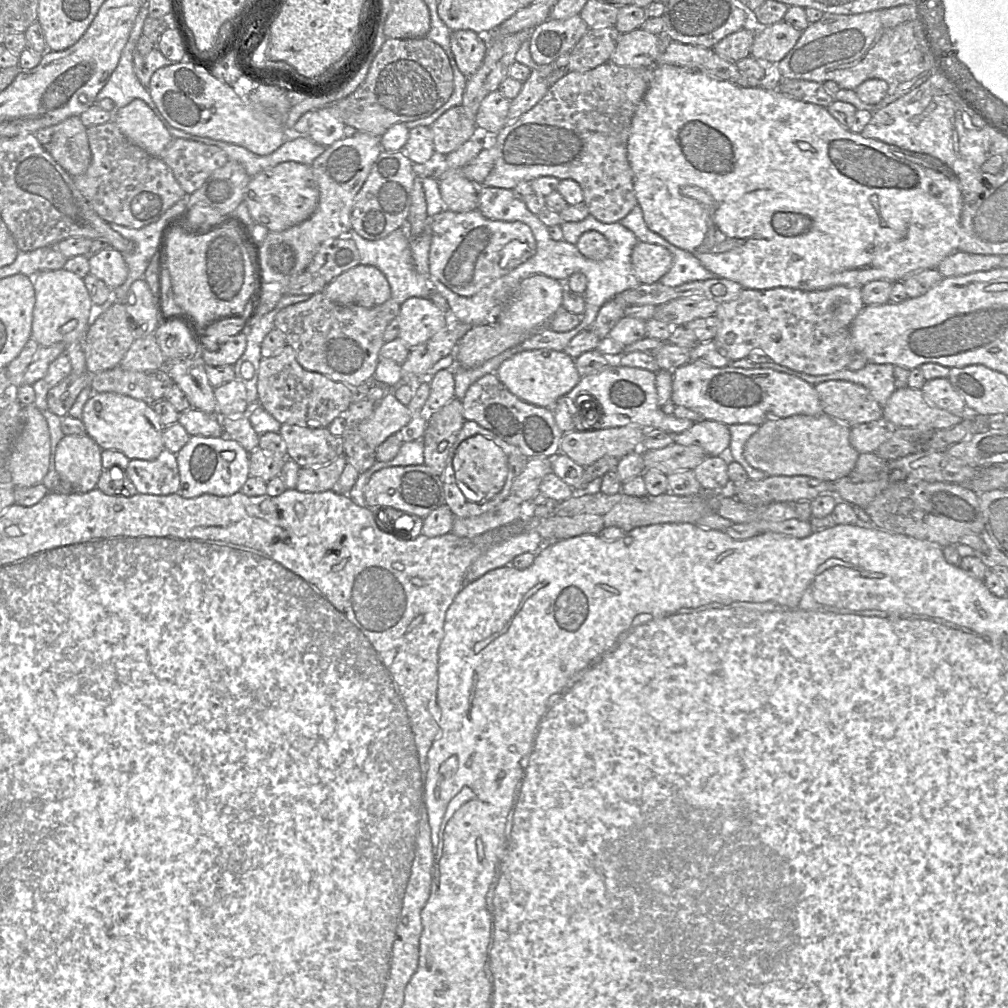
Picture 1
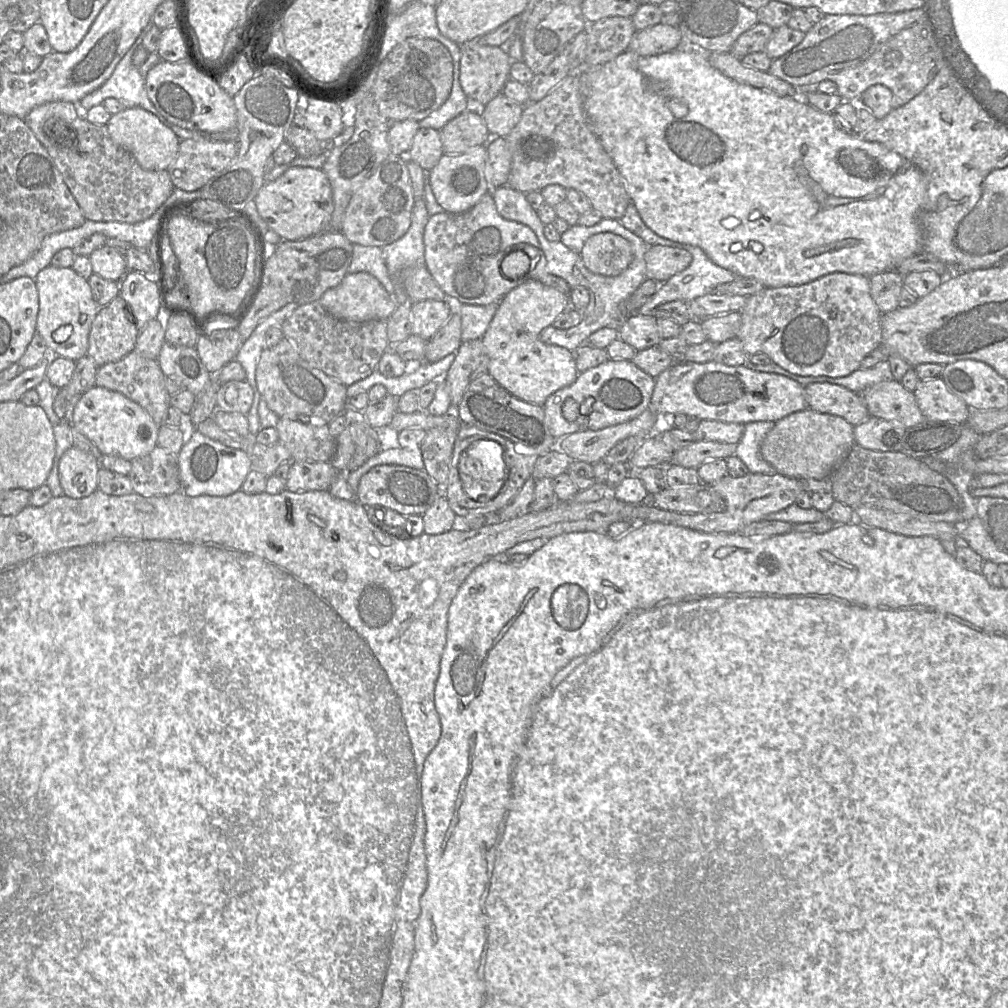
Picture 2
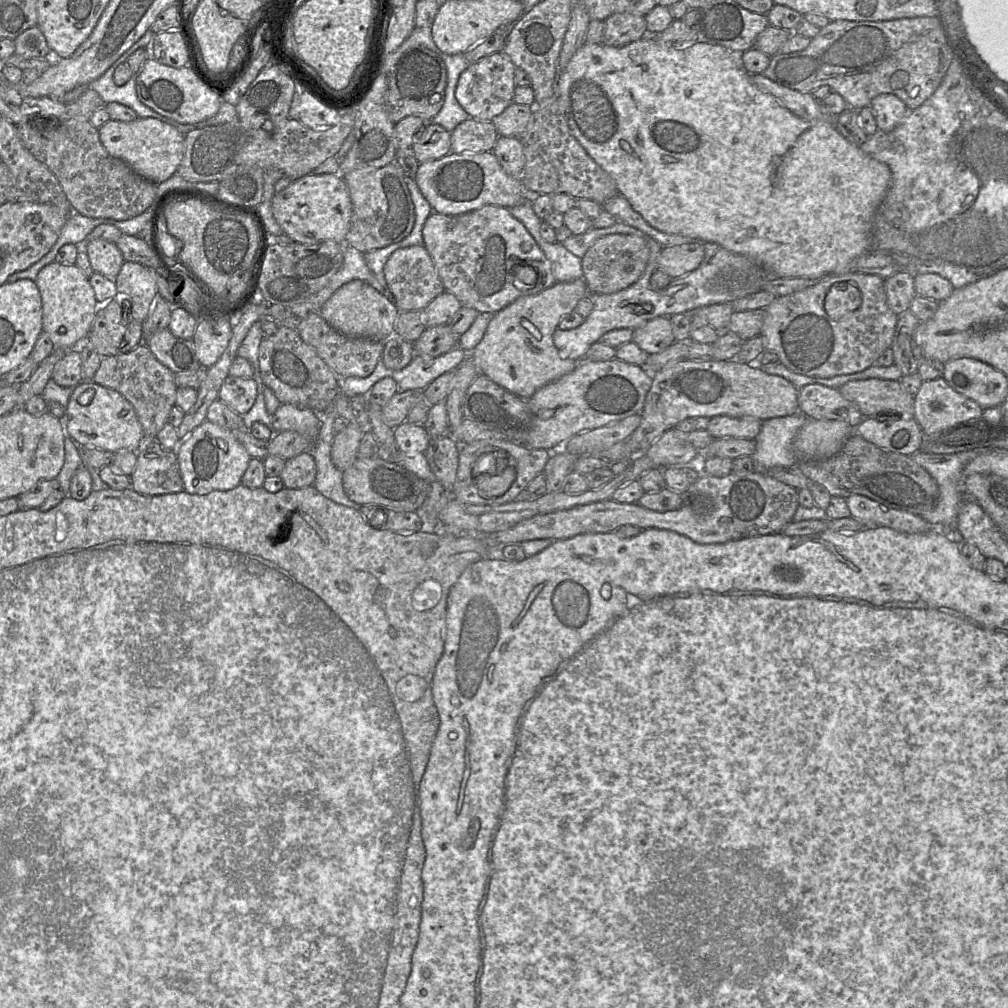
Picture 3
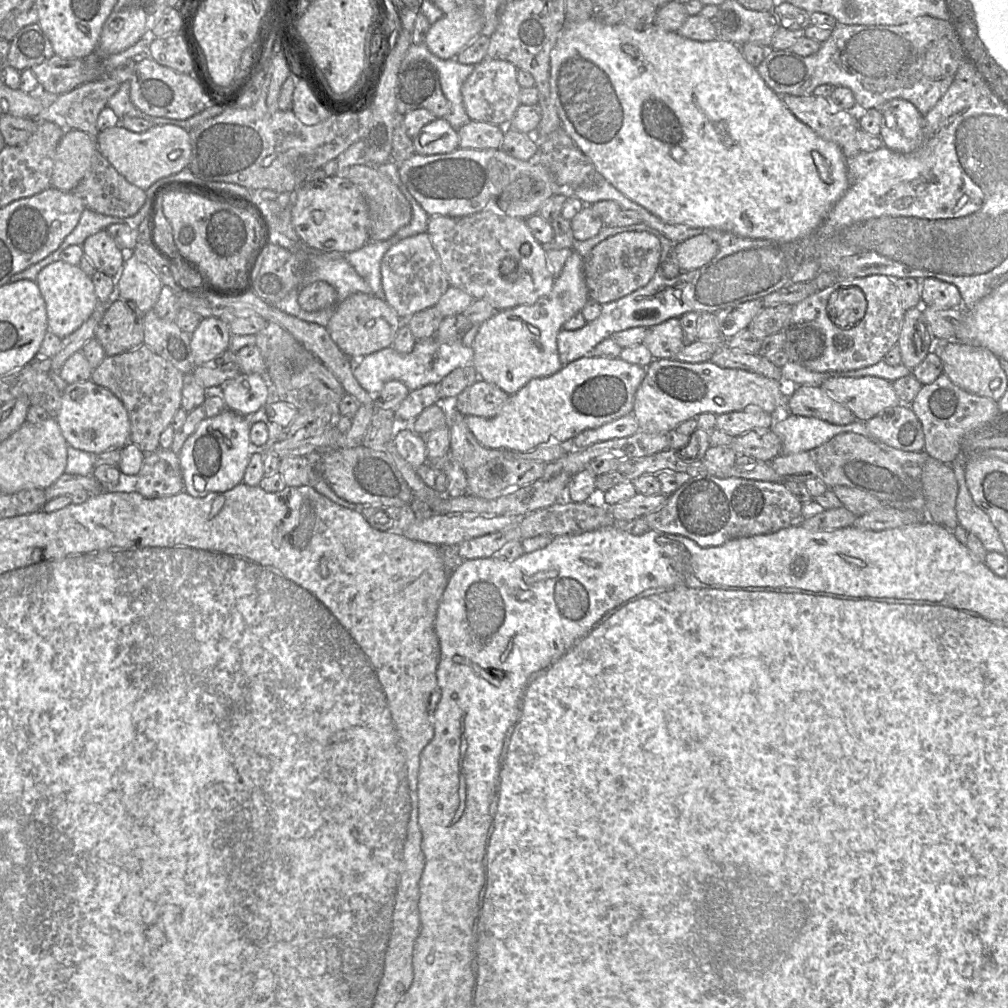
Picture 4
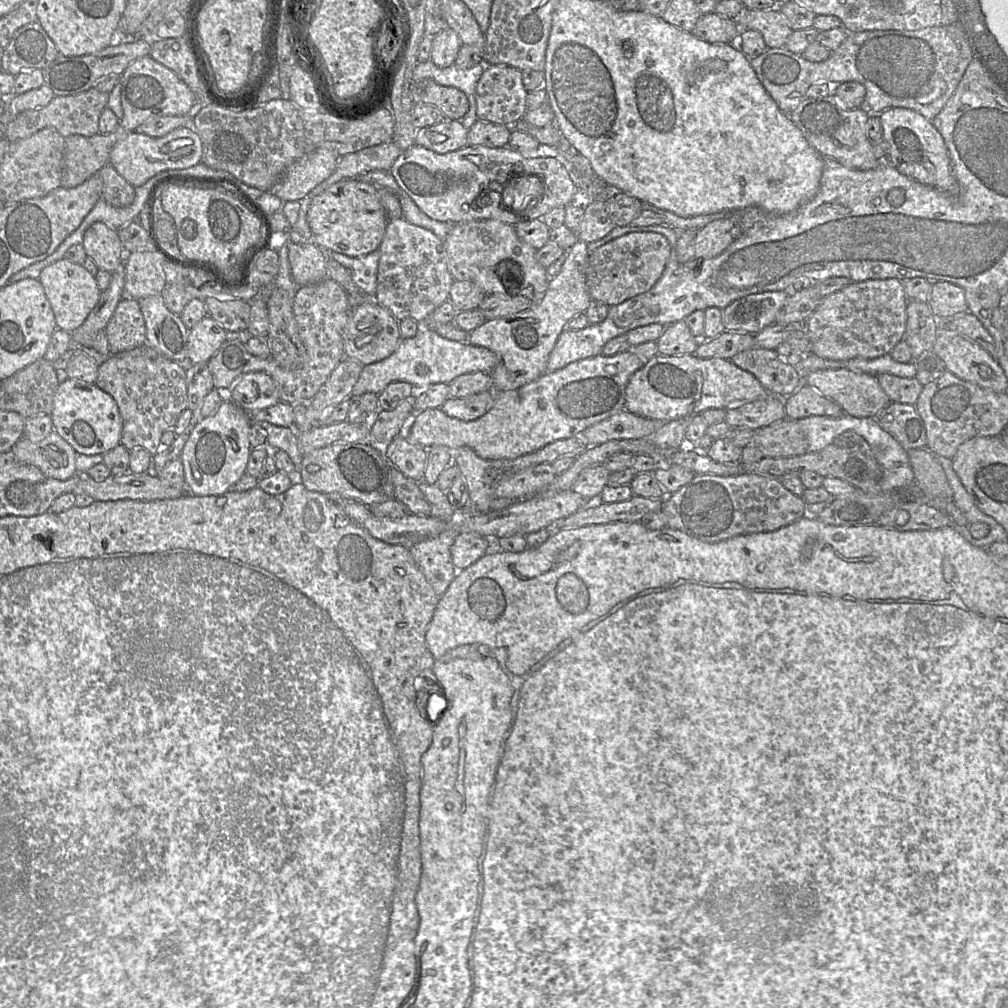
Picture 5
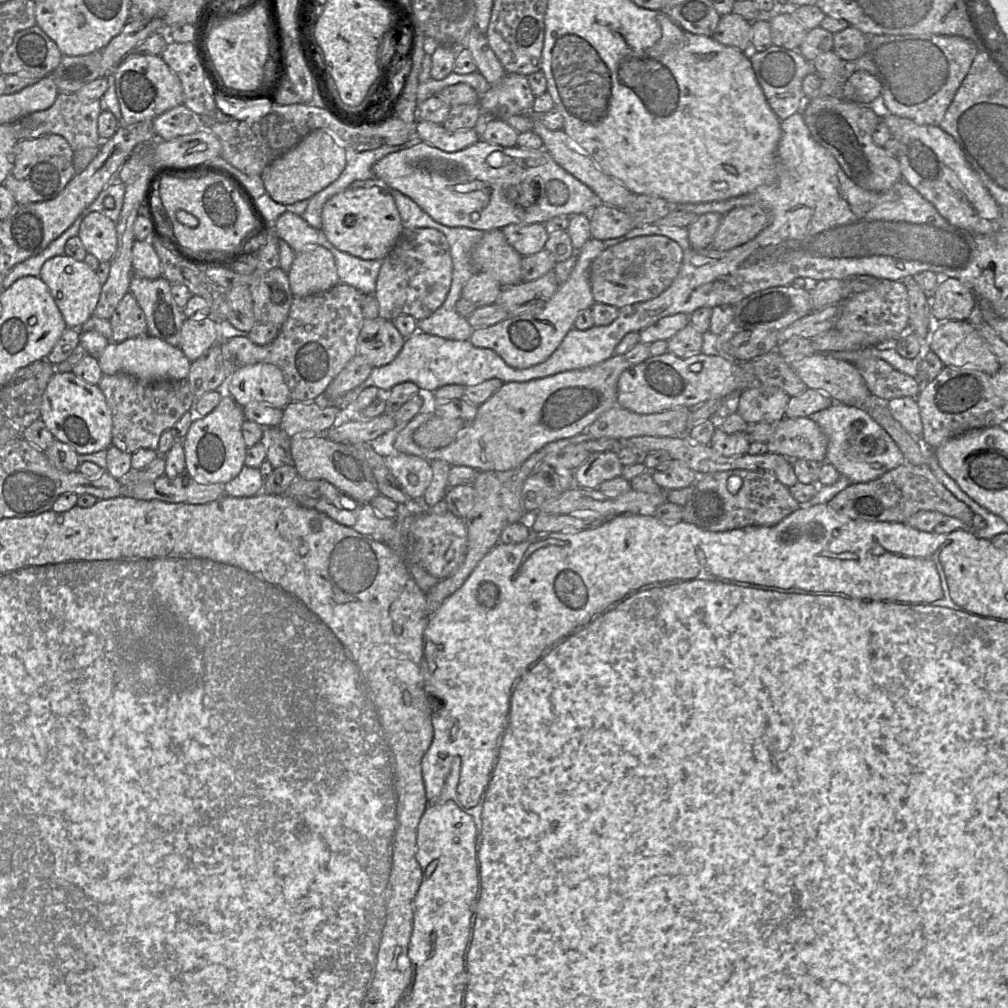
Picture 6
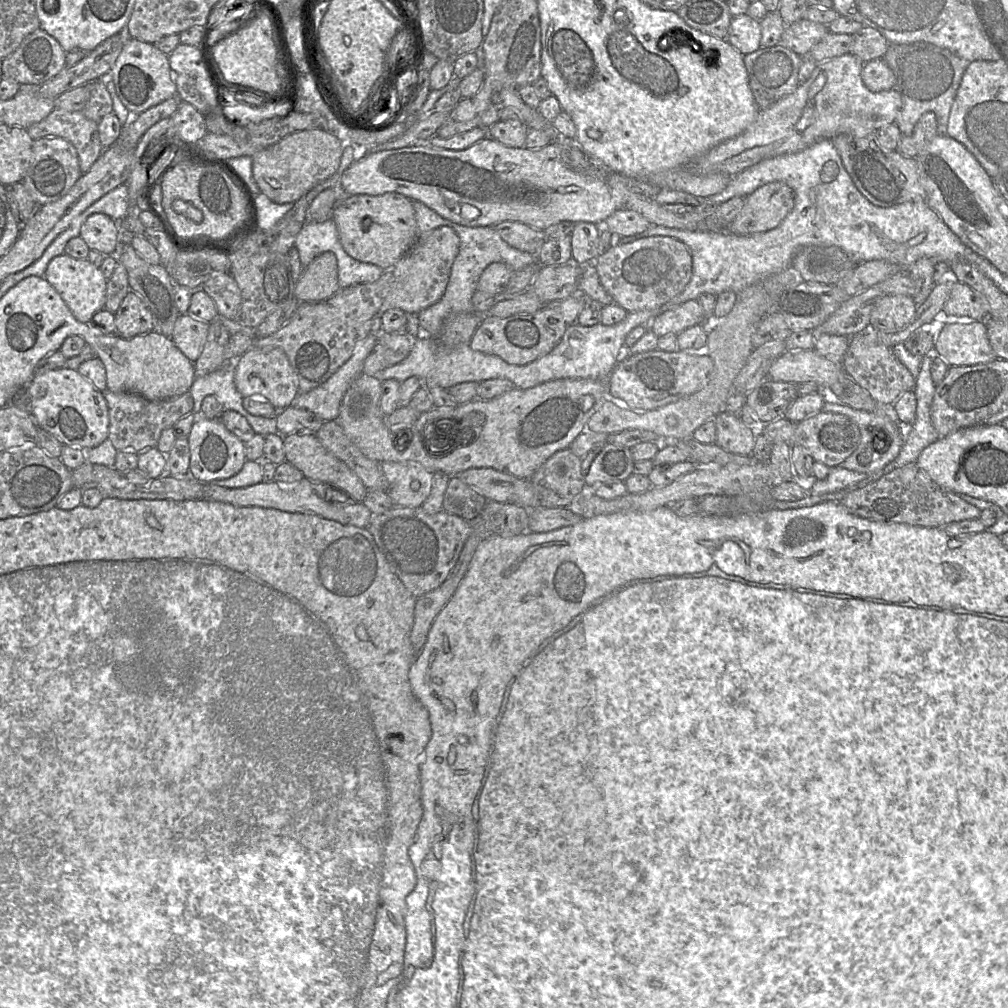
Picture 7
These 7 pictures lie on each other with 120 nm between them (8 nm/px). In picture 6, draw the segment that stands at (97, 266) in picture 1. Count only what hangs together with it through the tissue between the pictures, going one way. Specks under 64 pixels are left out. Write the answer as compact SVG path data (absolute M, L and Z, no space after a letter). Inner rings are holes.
M91 212L82 221L78 235L87 253L94 255L99 262L110 262L117 250L116 223L99 212Z

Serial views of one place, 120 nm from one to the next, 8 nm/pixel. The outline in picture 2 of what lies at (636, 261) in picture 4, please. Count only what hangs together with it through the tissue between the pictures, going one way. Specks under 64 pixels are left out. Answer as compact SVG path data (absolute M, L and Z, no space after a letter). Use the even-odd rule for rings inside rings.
M601 232L587 239L580 256L592 273L615 277L628 268L633 260L633 251L631 244L623 237Z

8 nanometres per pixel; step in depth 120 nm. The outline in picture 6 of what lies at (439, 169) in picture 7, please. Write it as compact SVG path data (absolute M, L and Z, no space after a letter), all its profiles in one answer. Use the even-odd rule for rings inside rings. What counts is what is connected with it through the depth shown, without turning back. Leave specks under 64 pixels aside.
M481 139L457 152L445 152L416 140L409 148L380 159L372 172L380 184L410 197L436 222L483 232L509 224L545 224L560 215L589 215L599 204L596 194L562 168L549 151L503 147ZM525 187L532 187L536 198L528 207L516 202Z

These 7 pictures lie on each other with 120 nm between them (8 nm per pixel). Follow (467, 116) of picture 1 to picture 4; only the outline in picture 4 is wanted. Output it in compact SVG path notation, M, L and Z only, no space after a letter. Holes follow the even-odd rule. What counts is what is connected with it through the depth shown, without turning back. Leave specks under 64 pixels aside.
M471 120L458 130L459 147L473 149L498 149L504 139L501 126Z

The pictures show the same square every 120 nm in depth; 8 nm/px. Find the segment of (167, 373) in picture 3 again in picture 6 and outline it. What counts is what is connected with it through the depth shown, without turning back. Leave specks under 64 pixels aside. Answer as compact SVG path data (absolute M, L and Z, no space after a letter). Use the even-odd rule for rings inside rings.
M117 373L102 375L97 386L111 411L111 446L127 453L139 449L157 451L161 434L170 430L184 413L193 411L195 405L187 379L141 383L131 375Z

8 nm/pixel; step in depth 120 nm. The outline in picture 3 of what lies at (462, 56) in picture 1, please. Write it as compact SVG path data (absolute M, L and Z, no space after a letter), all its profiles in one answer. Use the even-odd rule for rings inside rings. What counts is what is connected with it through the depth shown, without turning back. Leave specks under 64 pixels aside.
M502 50L471 63L459 77L455 91L456 100L471 118L491 121L513 103L516 87L515 68L516 66Z

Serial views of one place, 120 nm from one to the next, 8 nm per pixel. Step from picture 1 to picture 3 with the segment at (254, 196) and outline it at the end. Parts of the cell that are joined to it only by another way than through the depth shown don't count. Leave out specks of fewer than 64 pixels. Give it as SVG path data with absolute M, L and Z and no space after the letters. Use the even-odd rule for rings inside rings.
M305 175L290 184L272 199L272 212L284 234L294 242L316 244L326 240L345 243L352 215L352 202L342 175Z

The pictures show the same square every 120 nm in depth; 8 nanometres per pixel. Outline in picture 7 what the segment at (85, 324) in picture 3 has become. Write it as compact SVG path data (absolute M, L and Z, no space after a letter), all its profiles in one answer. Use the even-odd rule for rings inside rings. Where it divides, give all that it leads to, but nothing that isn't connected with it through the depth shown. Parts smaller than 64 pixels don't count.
M63 253L50 261L44 278L58 292L79 322L90 322L95 313L104 309L108 280L100 268L97 268L88 259L78 260Z

